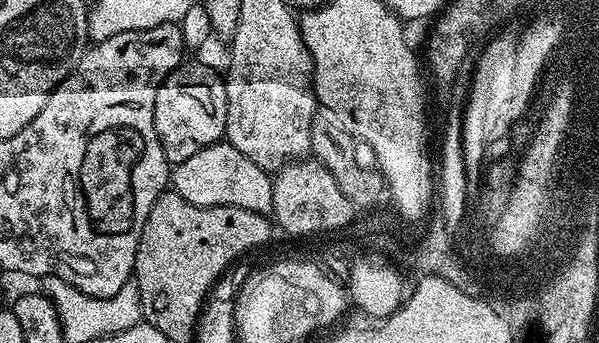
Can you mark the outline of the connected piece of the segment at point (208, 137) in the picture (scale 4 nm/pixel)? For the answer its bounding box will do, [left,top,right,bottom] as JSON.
[154,60,227,165]

